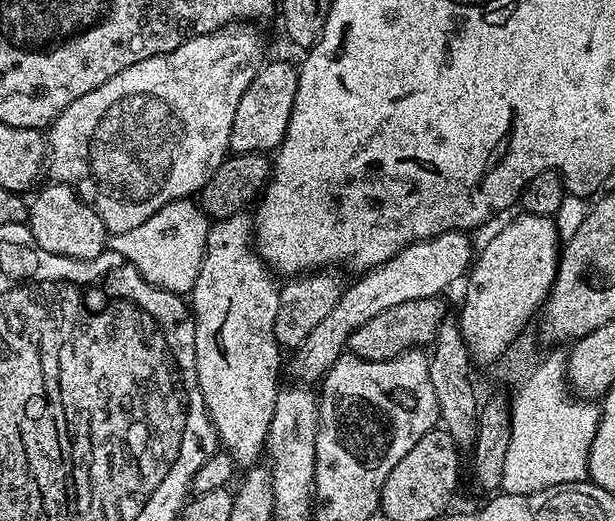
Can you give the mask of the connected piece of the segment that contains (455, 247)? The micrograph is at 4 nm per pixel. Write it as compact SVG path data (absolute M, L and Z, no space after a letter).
M446 230L436 238L411 242L389 261L356 277L359 279L344 289L333 312L329 312L329 316L325 316L294 351L295 359L291 362L291 370L299 377L296 379L303 380L306 374L326 374L328 368L348 349L351 333L361 328L361 324L373 320L377 312L385 312L385 308L405 304L405 300L434 298L442 295L442 290L453 285L459 277L460 281L468 273L473 261L473 246L471 250L471 242L466 236L462 230Z

